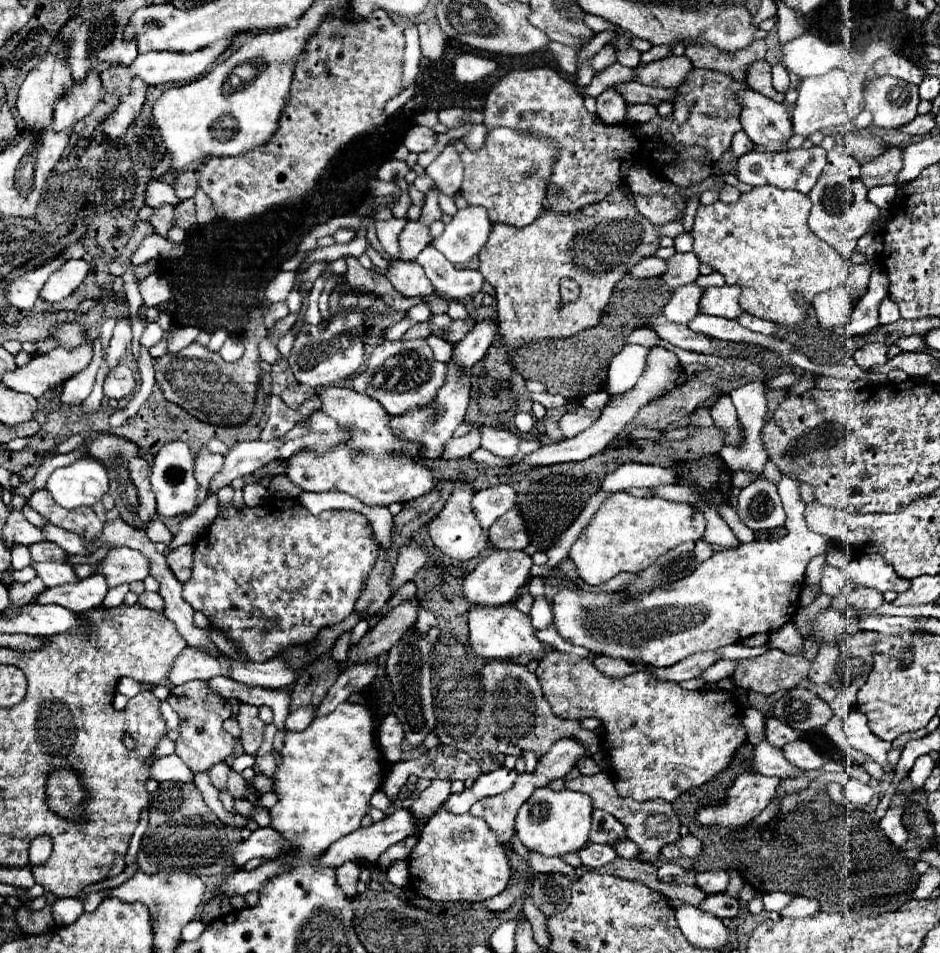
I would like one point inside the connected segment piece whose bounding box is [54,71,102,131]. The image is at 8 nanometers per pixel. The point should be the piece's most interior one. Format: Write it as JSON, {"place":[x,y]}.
{"place":[83,98]}

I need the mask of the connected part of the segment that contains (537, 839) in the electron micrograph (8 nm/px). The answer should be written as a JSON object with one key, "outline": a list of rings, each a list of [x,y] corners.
{"outline":[[[540,787],[520,807],[516,817],[516,833],[526,849],[538,851],[546,857],[580,851],[582,847],[588,845],[592,811],[594,811],[594,805],[590,797],[582,793],[574,793],[570,789],[554,791],[550,787]]]}

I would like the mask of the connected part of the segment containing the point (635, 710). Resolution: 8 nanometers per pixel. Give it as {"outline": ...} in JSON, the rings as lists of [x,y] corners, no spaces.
{"outline":[[[554,651],[550,659],[542,659],[538,665],[538,681],[542,685],[544,699],[550,703],[556,717],[598,717],[602,721],[604,729],[608,731],[606,737],[602,737],[602,745],[612,757],[612,775],[618,777],[614,779],[614,785],[622,797],[632,797],[634,801],[662,797],[673,802],[684,791],[706,783],[716,773],[726,769],[738,745],[746,741],[746,731],[742,729],[742,705],[726,691],[686,691],[678,683],[658,683],[644,669],[630,677],[612,679],[602,675],[590,659],[578,659],[560,651]]]}

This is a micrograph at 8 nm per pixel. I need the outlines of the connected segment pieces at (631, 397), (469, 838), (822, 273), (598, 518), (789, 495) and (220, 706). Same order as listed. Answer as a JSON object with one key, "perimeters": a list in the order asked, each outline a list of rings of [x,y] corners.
{"perimeters":[[[[654,345],[646,357],[646,367],[638,379],[638,383],[628,389],[626,393],[620,393],[620,395],[612,395],[610,401],[606,403],[606,407],[602,409],[602,415],[600,419],[588,427],[586,431],[582,431],[580,435],[572,437],[572,439],[564,439],[564,441],[558,441],[558,443],[550,443],[550,445],[542,445],[538,451],[532,451],[530,455],[526,455],[522,461],[518,463],[512,463],[508,465],[508,469],[512,473],[528,473],[536,467],[546,467],[546,465],[556,465],[556,463],[572,463],[572,461],[584,461],[600,451],[604,451],[614,439],[616,435],[636,417],[636,413],[648,405],[650,401],[662,397],[664,393],[672,391],[674,387],[678,387],[680,383],[684,383],[684,371],[680,367],[680,359],[676,357],[676,353],[672,353],[670,349],[662,347],[662,345]]],[[[470,813],[434,815],[420,833],[420,841],[408,857],[410,881],[416,889],[432,901],[486,901],[502,893],[512,871],[496,833],[478,817]]],[[[772,185],[756,187],[750,193],[742,193],[738,203],[734,203],[734,205],[726,205],[720,201],[716,201],[708,207],[700,205],[694,227],[692,227],[694,253],[698,255],[698,259],[702,263],[710,263],[718,273],[722,273],[726,277],[728,285],[734,285],[734,283],[742,285],[740,305],[746,313],[760,317],[760,319],[774,321],[778,325],[794,325],[794,323],[802,321],[802,315],[804,315],[800,311],[800,307],[792,301],[794,291],[802,291],[802,295],[806,295],[812,301],[816,293],[842,285],[846,281],[846,273],[848,273],[846,263],[838,255],[838,251],[834,251],[834,247],[830,247],[826,241],[818,239],[810,231],[810,227],[806,223],[810,207],[812,207],[812,203],[810,203],[808,195],[804,195],[800,191],[782,191]]],[[[620,491],[604,501],[590,525],[572,545],[568,557],[576,563],[580,577],[588,585],[600,585],[620,571],[644,571],[680,543],[702,539],[704,529],[704,515],[686,503],[666,501],[662,497],[634,497]]],[[[782,475],[778,481],[786,513],[787,535],[782,539],[752,541],[736,549],[718,551],[688,577],[658,585],[636,599],[620,597],[614,591],[592,593],[578,587],[562,587],[552,597],[556,631],[568,643],[586,647],[594,655],[668,667],[688,655],[716,651],[750,635],[780,629],[800,607],[806,565],[830,549],[830,539],[808,529],[804,519],[806,503],[798,487],[800,481],[790,475]]],[[[190,681],[170,689],[168,703],[180,717],[180,737],[176,739],[176,755],[194,771],[210,771],[218,761],[228,759],[234,753],[234,737],[222,729],[222,723],[232,717],[232,703],[218,699],[206,691],[206,681]]]]}

